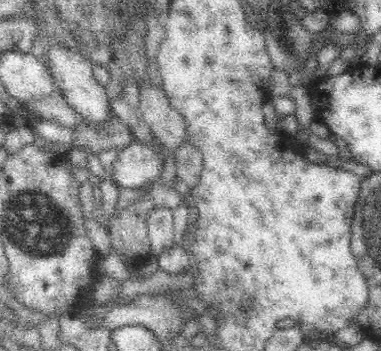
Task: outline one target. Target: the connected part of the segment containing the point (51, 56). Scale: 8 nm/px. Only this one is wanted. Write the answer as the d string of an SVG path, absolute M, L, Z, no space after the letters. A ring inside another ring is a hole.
M53 45L46 52L46 64L50 66L52 80L66 104L84 119L85 125L101 133L107 132L107 126L114 117L110 114L112 100L107 95L107 88L95 80L90 60L73 49Z

